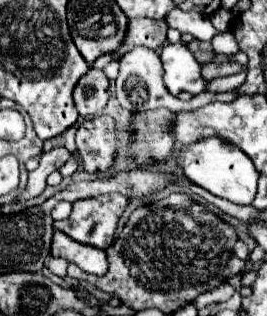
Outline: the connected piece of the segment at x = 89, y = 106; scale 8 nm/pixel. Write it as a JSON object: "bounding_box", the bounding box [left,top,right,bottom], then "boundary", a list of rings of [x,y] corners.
{"bounding_box":[74,70,110,116],"boundary":[[[88,70],[88,74],[82,76],[74,88],[76,110],[82,116],[96,116],[98,112],[102,112],[110,98],[108,86],[110,84],[104,70]]]}

